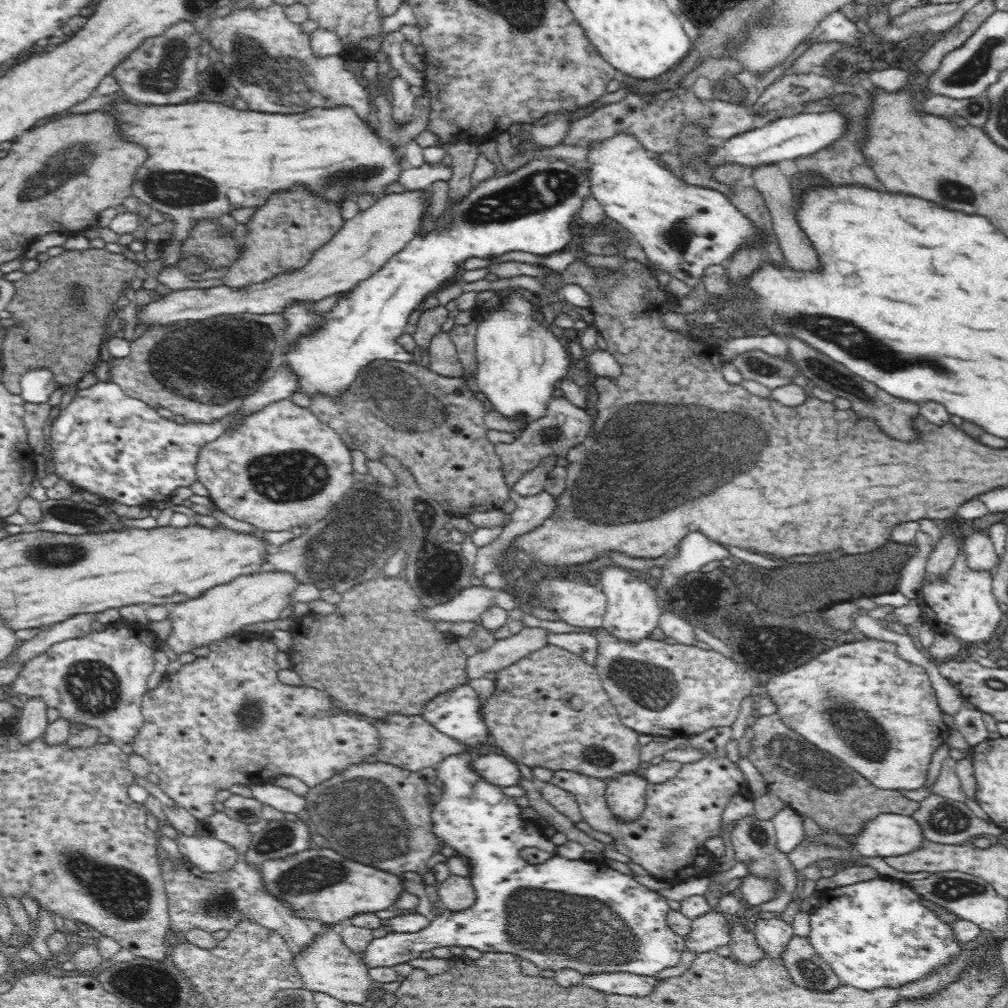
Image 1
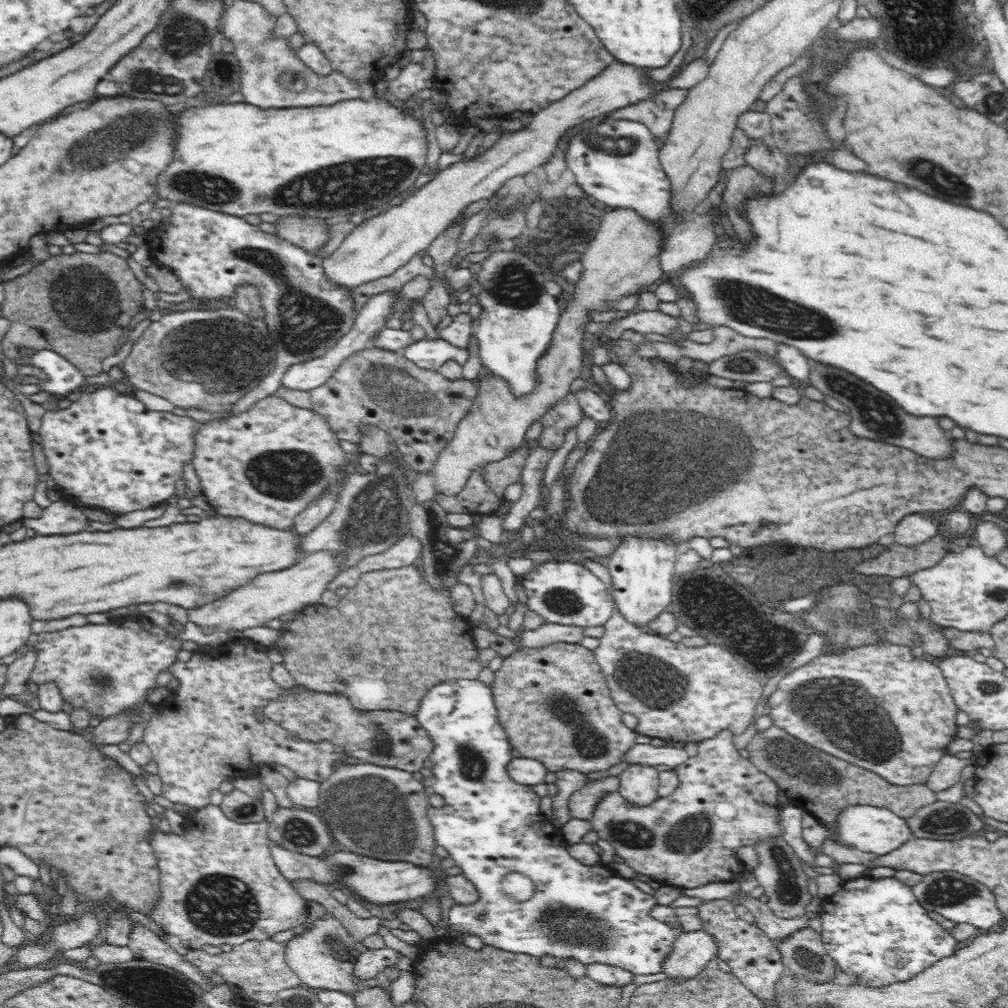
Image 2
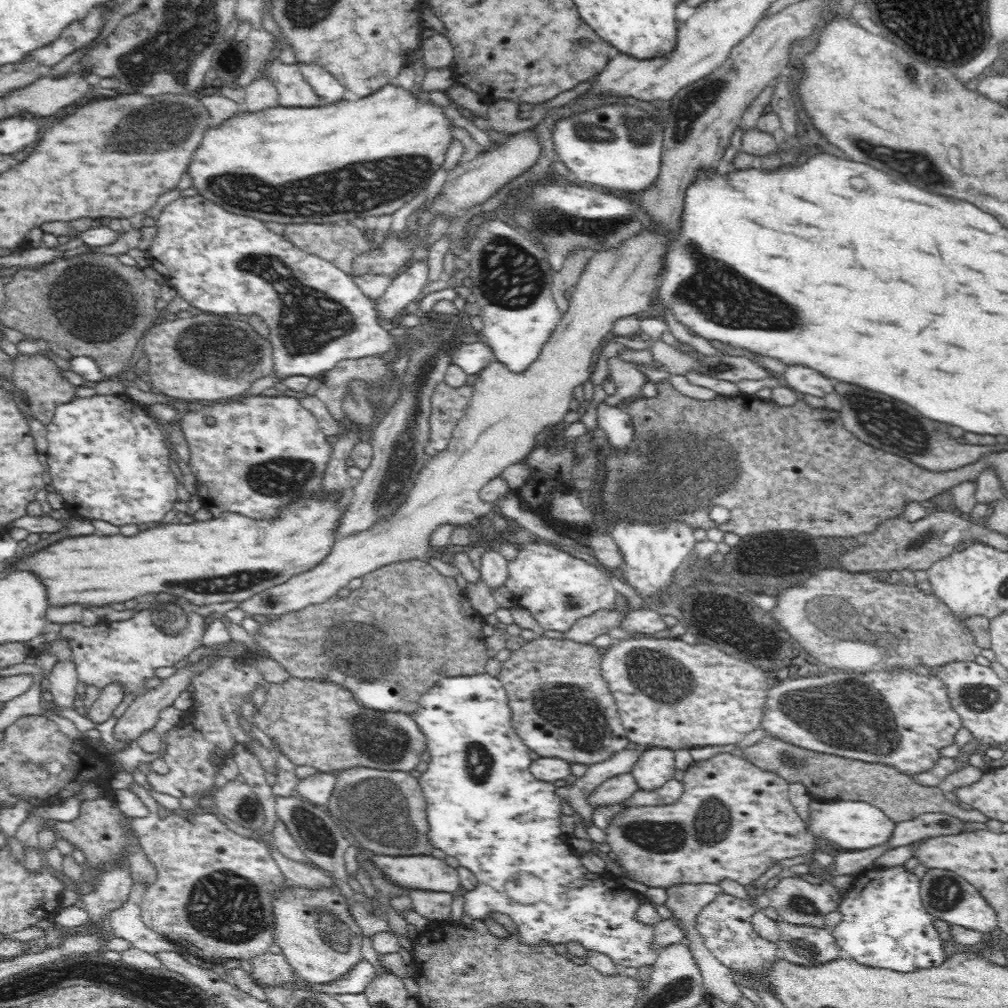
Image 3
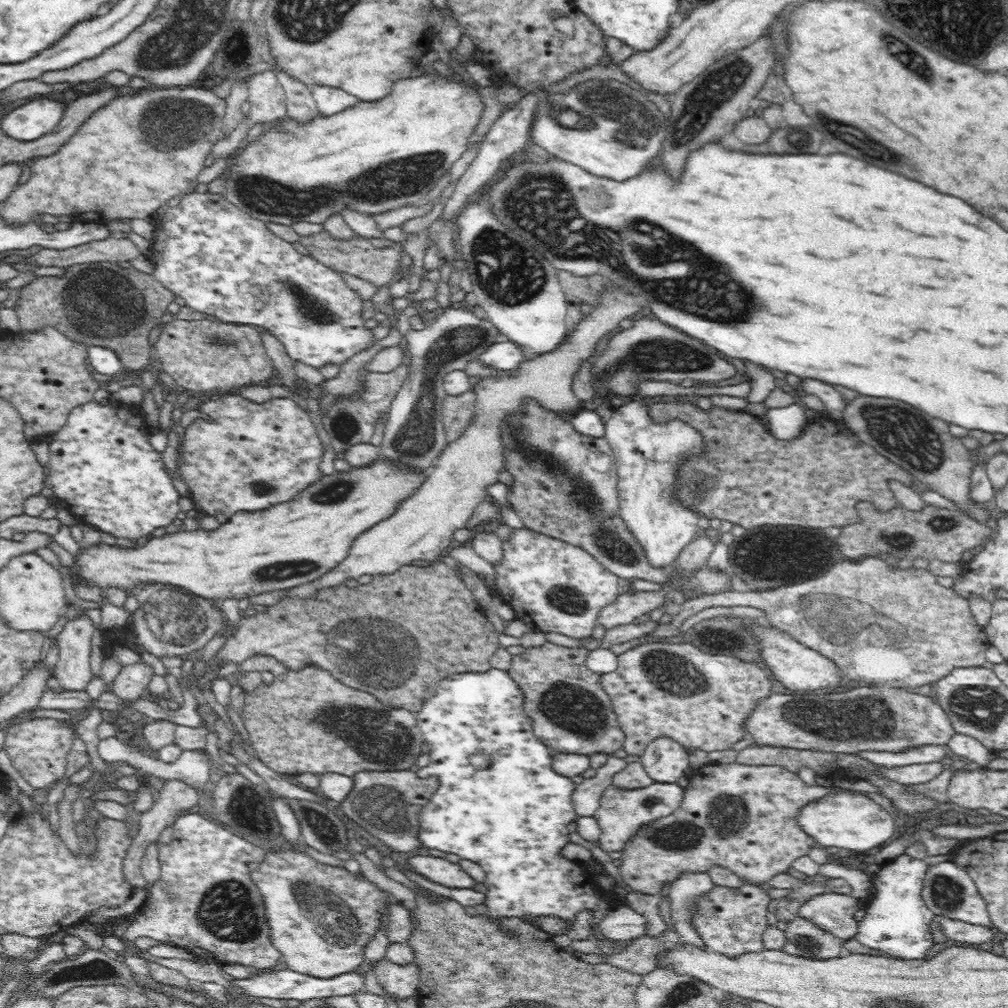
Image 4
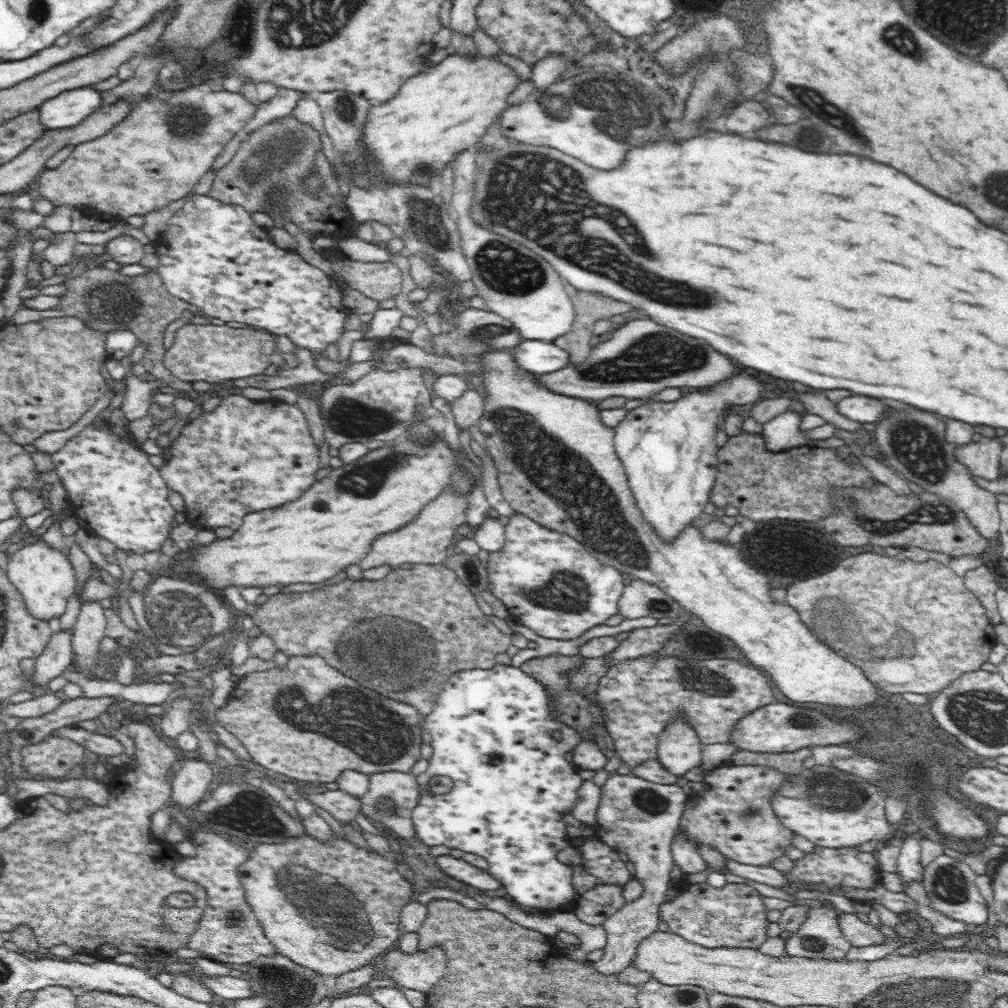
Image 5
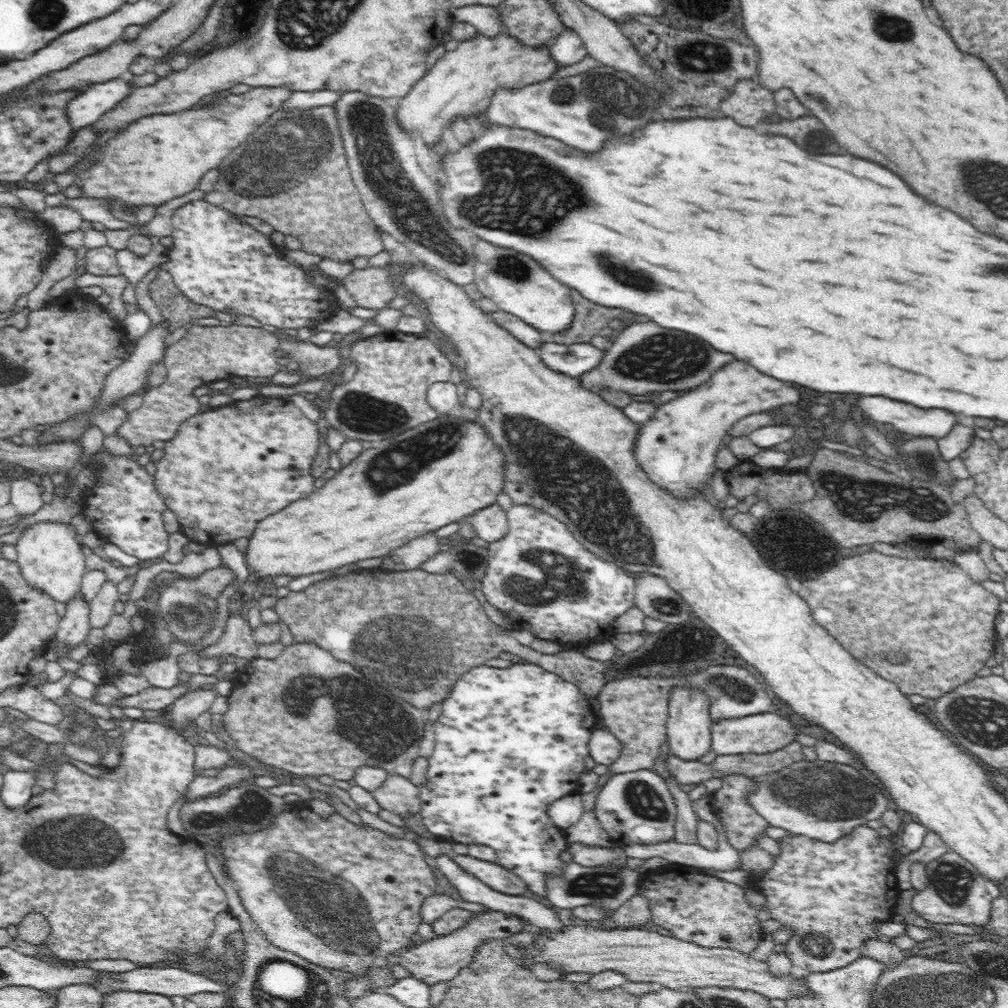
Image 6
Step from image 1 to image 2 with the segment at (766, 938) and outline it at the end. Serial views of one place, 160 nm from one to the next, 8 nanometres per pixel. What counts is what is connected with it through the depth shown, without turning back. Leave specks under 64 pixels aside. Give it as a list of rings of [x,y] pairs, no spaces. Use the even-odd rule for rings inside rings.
[[[738,890],[734,894],[736,905],[746,907],[755,918],[756,929],[761,929],[775,942],[790,936],[802,928],[808,927],[808,921],[812,914],[809,913],[808,917],[793,918],[790,920],[782,919],[774,915],[766,903],[762,903],[759,899],[752,898],[749,894]]]

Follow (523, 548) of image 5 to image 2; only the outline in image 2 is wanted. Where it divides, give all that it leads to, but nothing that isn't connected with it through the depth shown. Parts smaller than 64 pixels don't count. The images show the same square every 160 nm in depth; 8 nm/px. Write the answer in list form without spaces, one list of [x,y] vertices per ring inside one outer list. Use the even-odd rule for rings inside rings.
[[[575,560],[534,562],[528,572],[517,578],[517,588],[524,604],[540,616],[545,624],[573,625],[580,627],[603,626],[612,616],[615,606],[604,582]]]

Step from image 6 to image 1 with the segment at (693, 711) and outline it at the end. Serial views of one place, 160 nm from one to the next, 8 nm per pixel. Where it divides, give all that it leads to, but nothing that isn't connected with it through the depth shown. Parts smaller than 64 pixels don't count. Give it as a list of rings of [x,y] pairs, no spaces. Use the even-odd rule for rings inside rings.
[[[641,771],[622,773],[606,781],[606,804],[617,820],[636,820],[644,812],[648,784],[649,780]]]

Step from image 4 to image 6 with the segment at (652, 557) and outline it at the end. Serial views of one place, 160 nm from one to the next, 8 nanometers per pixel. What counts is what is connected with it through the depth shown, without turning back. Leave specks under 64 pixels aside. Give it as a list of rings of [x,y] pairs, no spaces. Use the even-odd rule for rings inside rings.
[[[734,360],[714,372],[705,384],[663,404],[652,420],[642,423],[635,459],[660,488],[670,491],[674,497],[690,497],[711,480],[712,470],[717,470],[714,454],[719,451],[720,440],[734,424],[752,414],[782,406],[786,410],[800,403],[801,394],[792,384],[764,376],[746,362]]]

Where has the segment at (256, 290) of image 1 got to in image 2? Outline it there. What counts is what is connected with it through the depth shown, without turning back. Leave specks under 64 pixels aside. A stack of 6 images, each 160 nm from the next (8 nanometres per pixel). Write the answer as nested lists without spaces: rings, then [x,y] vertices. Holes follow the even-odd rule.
[[[698,57],[687,64],[681,64],[677,74],[672,74],[667,81],[659,82],[648,75],[649,69],[641,66],[625,65],[620,61],[608,65],[579,89],[533,115],[530,124],[524,125],[520,130],[504,131],[484,154],[450,163],[400,206],[388,207],[384,214],[373,216],[372,220],[366,220],[362,226],[358,225],[336,252],[323,260],[322,272],[331,284],[348,289],[390,276],[414,255],[426,251],[468,206],[479,200],[495,198],[498,190],[508,180],[524,176],[536,166],[546,164],[568,128],[596,120],[596,116],[606,116],[606,112],[651,99],[668,89],[688,90],[708,76],[709,66],[707,58]]]

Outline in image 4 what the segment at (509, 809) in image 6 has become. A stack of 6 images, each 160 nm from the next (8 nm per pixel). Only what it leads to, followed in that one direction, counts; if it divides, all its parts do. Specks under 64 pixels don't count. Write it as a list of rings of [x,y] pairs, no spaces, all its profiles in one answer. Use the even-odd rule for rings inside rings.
[[[488,669],[487,671],[461,672],[460,674],[448,675],[448,678],[442,679],[439,686],[436,686],[438,692],[434,692],[430,698],[430,702],[424,703],[415,717],[422,731],[425,743],[430,746],[429,758],[430,763],[425,767],[420,767],[415,773],[420,778],[427,776],[438,776],[441,784],[438,790],[430,797],[428,804],[420,810],[420,834],[417,835],[419,842],[429,849],[436,849],[449,854],[462,856],[465,860],[476,862],[485,872],[485,881],[482,889],[485,894],[485,903],[481,905],[480,912],[486,916],[502,916],[502,920],[510,917],[520,918],[529,924],[538,924],[543,917],[558,917],[562,921],[573,922],[576,914],[588,909],[589,912],[596,912],[596,920],[603,920],[602,916],[610,910],[608,904],[604,904],[598,896],[596,890],[592,888],[595,884],[584,880],[584,872],[578,864],[570,862],[561,856],[561,851],[566,844],[570,843],[568,825],[575,822],[578,818],[572,804],[572,793],[577,785],[567,776],[562,776],[553,770],[552,761],[554,752],[546,746],[535,734],[530,727],[530,720],[526,717],[524,705],[525,694],[521,692],[517,684],[509,676],[509,671]]]

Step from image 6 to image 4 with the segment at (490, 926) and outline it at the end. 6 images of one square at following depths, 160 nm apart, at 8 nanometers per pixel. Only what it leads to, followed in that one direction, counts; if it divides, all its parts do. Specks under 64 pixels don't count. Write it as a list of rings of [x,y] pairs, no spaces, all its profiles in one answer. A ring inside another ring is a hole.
[[[384,958],[375,964],[374,974],[390,996],[399,1002],[416,995],[420,986],[421,969],[416,962],[398,965]]]

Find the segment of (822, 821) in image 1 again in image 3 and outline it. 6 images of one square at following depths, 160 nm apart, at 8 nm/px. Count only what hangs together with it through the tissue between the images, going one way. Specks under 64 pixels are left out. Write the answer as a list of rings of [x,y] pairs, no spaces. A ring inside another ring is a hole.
[[[770,736],[742,751],[743,758],[756,766],[779,774],[790,783],[802,782],[812,799],[872,803],[886,813],[893,824],[908,822],[926,812],[948,812],[954,816],[960,814],[960,807],[950,803],[940,787],[916,784],[909,775],[887,764],[814,752]],[[903,790],[908,790],[908,794],[904,794]]]

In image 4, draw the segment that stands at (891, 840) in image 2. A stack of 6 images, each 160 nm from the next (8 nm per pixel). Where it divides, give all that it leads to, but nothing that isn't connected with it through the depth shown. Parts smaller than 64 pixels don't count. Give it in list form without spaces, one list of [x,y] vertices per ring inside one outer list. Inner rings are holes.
[[[834,788],[834,792],[827,797],[816,798],[804,805],[798,816],[798,824],[808,837],[815,839],[817,845],[824,849],[836,847],[857,852],[890,843],[897,832],[894,818],[878,802],[864,792],[841,788]]]

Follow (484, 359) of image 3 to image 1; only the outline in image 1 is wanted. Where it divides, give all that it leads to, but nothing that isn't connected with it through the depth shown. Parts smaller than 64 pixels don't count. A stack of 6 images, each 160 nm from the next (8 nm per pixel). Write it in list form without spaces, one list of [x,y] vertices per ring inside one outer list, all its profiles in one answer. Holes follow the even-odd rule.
[[[530,160],[528,166],[521,166],[518,172],[508,173],[502,178],[490,177],[481,182],[478,188],[470,190],[468,198],[460,198],[460,204],[454,210],[448,210],[444,218],[439,220],[438,230],[430,236],[416,235],[392,258],[385,262],[379,271],[373,272],[367,279],[360,281],[350,292],[348,298],[339,300],[330,314],[322,314],[321,326],[312,336],[300,340],[298,348],[288,354],[288,362],[294,372],[300,376],[300,390],[304,394],[320,392],[330,400],[338,400],[354,382],[360,368],[364,368],[374,360],[392,360],[413,363],[414,353],[406,351],[399,342],[400,334],[404,333],[408,316],[420,309],[426,296],[434,292],[438,286],[446,285],[454,279],[458,264],[468,258],[484,258],[501,256],[506,252],[532,252],[532,254],[552,254],[567,249],[570,244],[570,222],[574,220],[576,210],[582,200],[591,196],[591,181],[584,170],[576,170],[566,162],[544,162]]]

